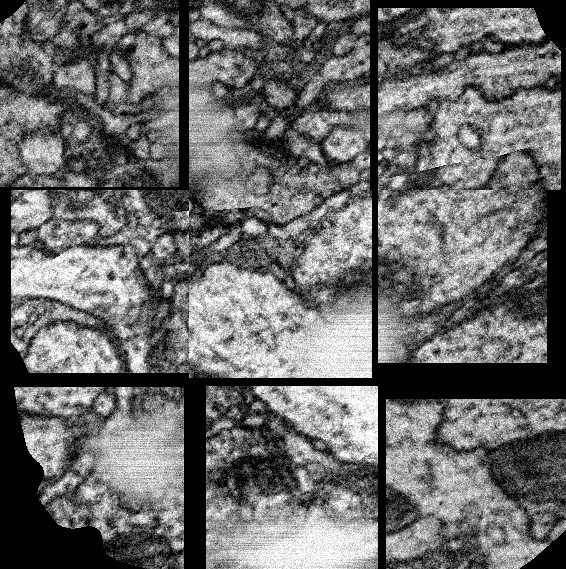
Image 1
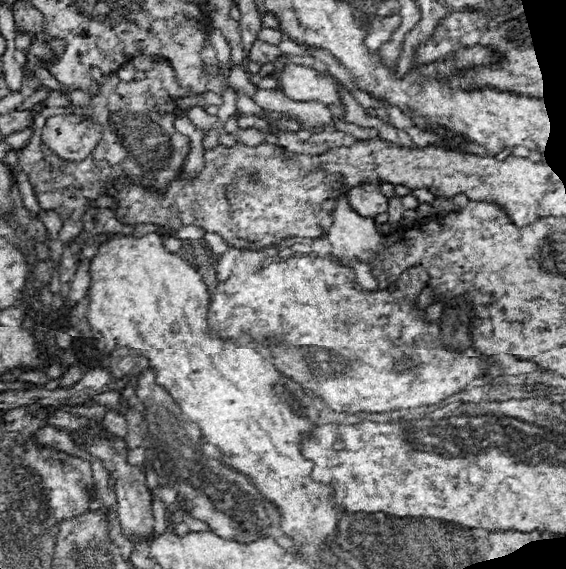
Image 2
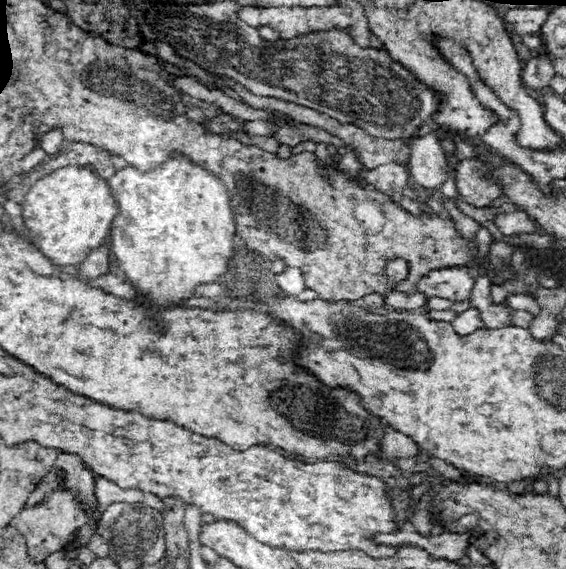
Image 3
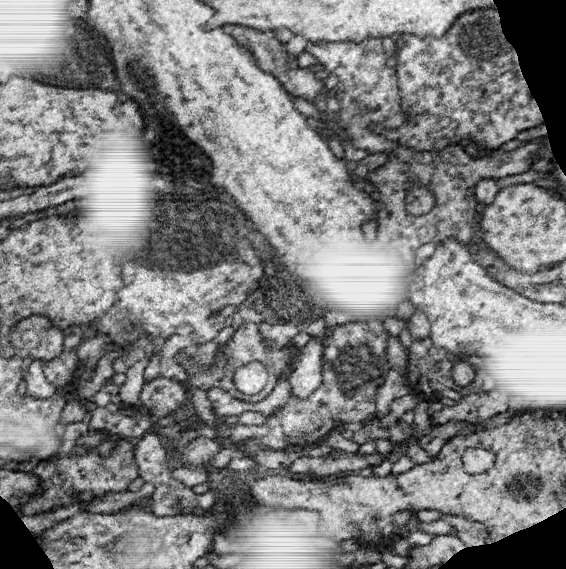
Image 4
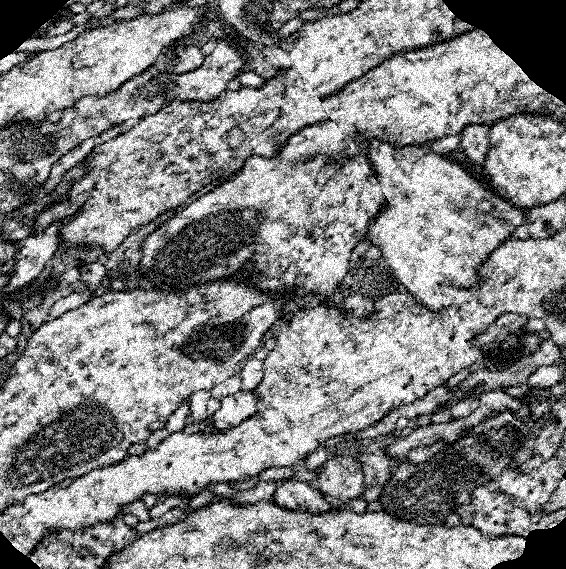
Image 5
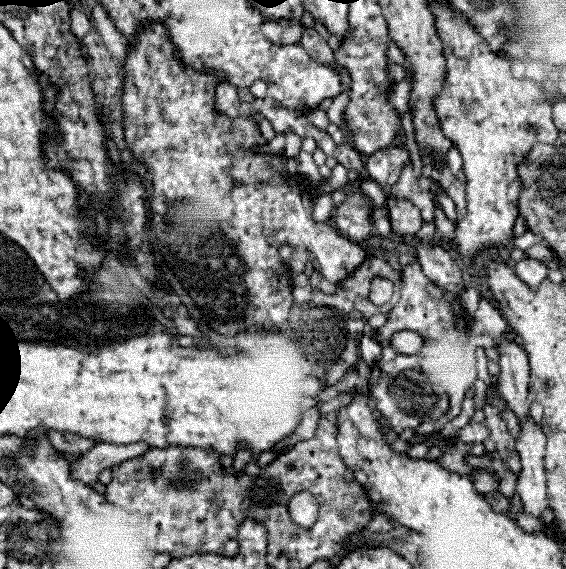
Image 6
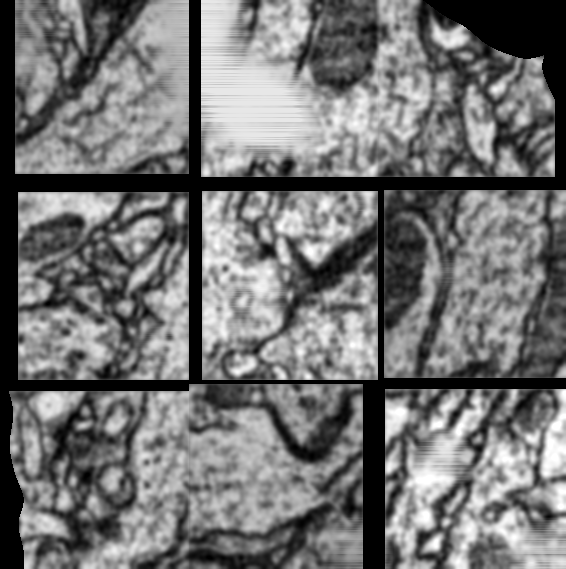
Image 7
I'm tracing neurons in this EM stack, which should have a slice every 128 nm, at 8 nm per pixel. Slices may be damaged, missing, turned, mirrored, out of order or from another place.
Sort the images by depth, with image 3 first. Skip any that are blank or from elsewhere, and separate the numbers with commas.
3, 5, 7, 2, 1, 4, 6

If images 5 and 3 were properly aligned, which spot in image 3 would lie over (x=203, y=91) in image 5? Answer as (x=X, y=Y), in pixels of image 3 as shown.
(x=230, y=526)

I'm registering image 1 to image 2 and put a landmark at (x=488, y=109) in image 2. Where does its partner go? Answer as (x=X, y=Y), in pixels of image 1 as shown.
(x=422, y=21)

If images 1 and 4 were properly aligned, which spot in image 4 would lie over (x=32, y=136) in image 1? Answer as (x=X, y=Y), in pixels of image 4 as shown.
(x=458, y=466)

